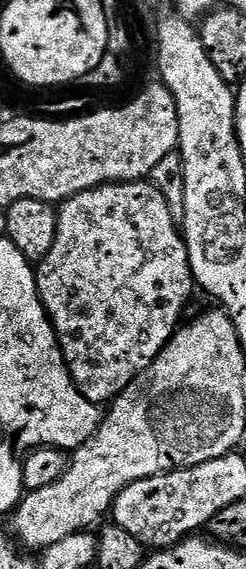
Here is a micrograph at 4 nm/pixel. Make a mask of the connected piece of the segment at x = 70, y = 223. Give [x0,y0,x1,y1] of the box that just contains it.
[38,181,194,404]

